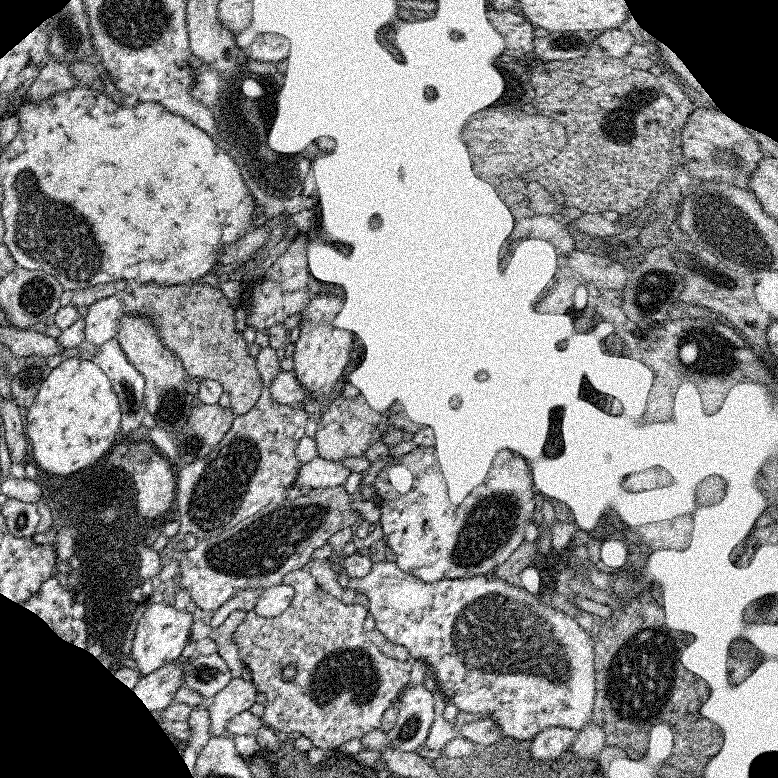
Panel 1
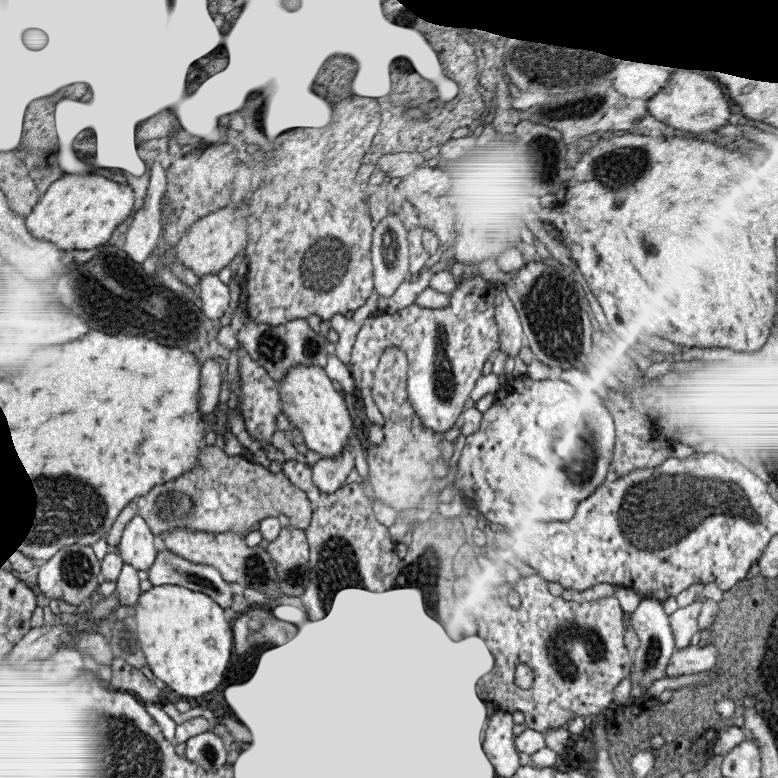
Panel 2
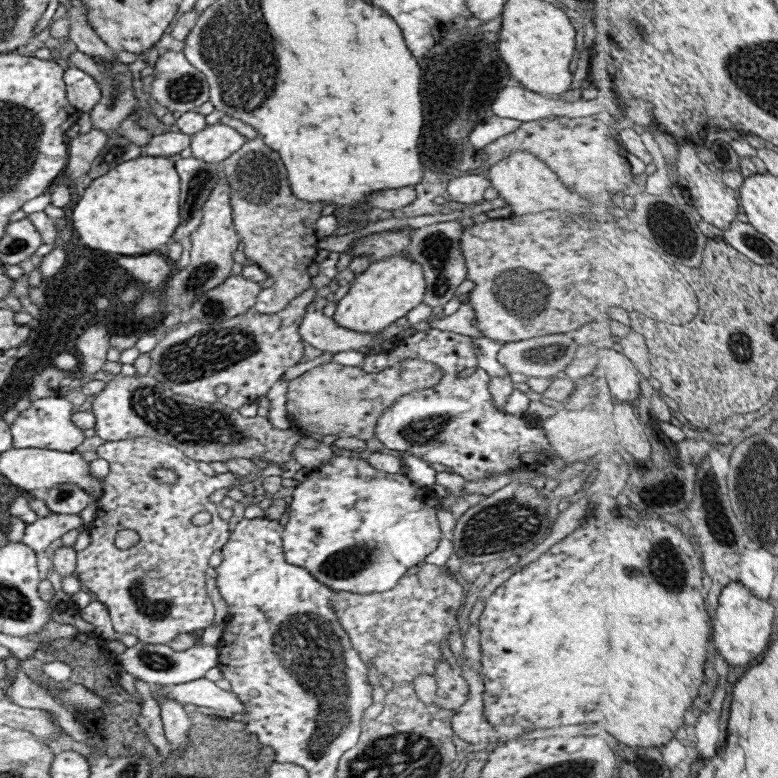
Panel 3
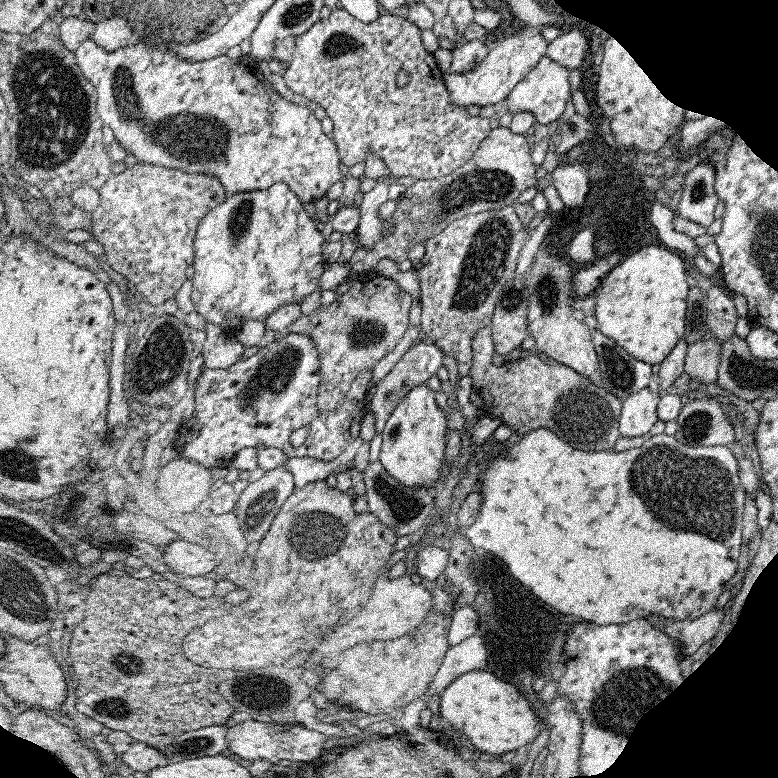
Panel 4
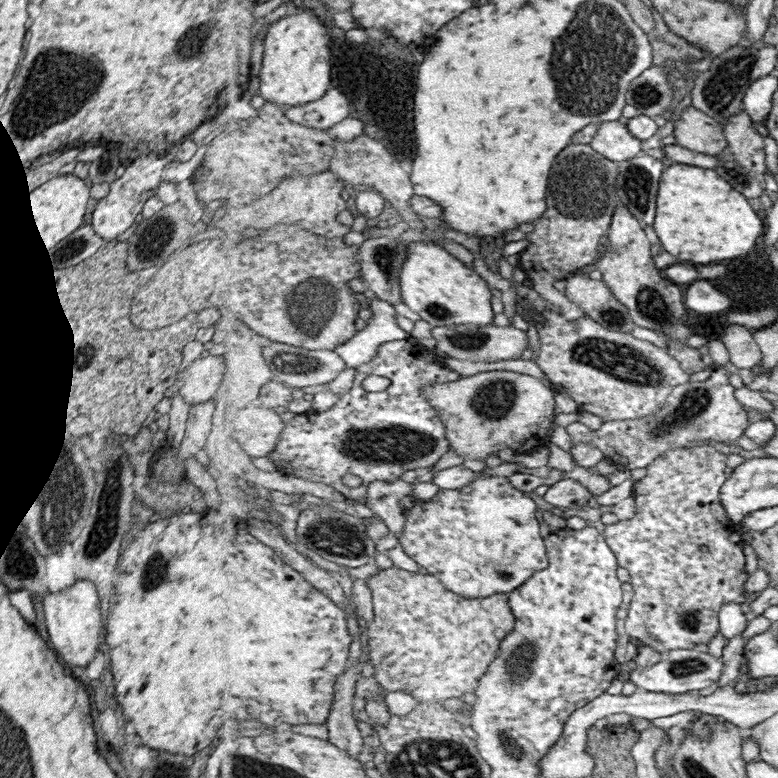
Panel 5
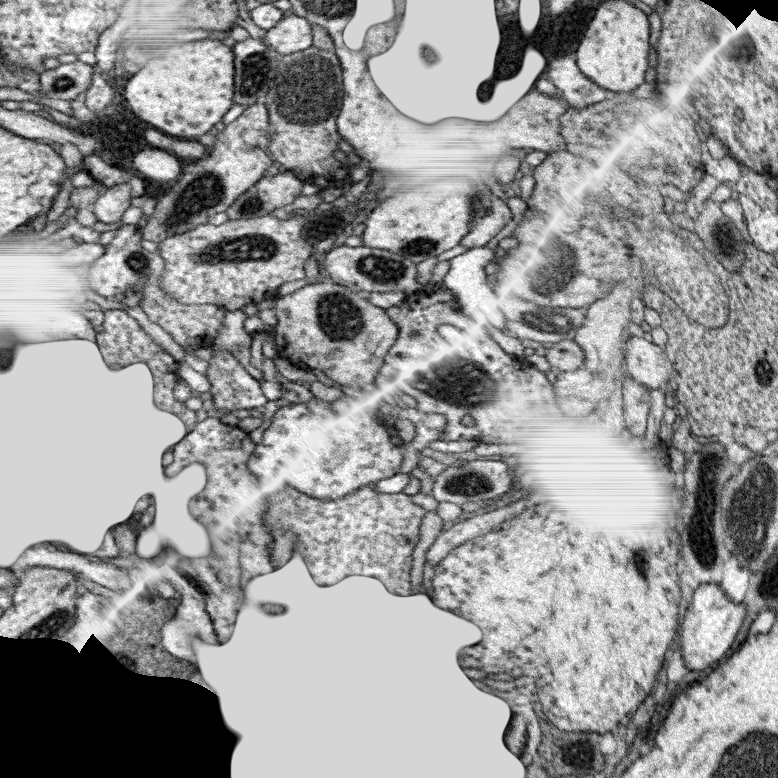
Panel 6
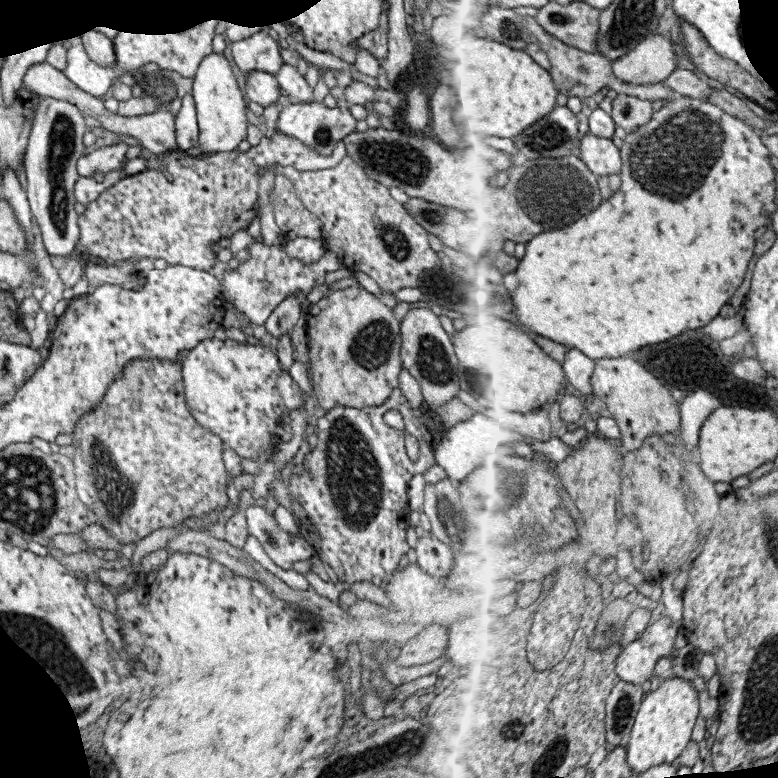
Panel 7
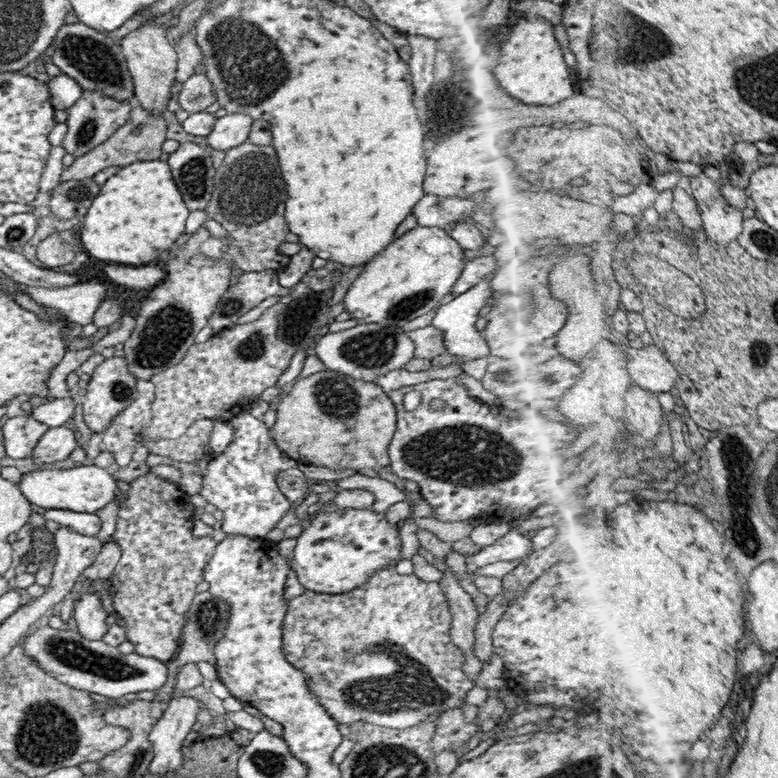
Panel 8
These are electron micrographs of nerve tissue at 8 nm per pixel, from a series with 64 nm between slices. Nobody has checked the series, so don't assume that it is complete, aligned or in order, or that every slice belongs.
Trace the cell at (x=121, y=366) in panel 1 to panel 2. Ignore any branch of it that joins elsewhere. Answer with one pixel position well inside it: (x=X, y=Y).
(x=168, y=568)

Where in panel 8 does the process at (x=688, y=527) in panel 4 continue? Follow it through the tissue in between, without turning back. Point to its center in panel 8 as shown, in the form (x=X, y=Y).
(x=338, y=101)

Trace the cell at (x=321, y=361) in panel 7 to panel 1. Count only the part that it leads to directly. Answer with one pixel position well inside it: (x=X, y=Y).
(x=348, y=428)

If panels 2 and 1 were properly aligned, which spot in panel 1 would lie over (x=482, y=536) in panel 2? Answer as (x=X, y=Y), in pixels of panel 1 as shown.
(x=365, y=535)

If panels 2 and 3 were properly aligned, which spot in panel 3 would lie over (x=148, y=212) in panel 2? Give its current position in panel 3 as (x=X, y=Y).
(x=546, y=107)

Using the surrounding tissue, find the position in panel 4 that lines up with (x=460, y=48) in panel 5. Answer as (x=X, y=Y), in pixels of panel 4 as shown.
(x=604, y=597)

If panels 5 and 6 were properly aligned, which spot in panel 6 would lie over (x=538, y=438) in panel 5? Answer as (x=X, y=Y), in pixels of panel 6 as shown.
(x=286, y=345)

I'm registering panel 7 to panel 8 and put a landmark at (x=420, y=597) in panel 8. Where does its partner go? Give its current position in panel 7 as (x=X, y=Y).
(x=204, y=475)

